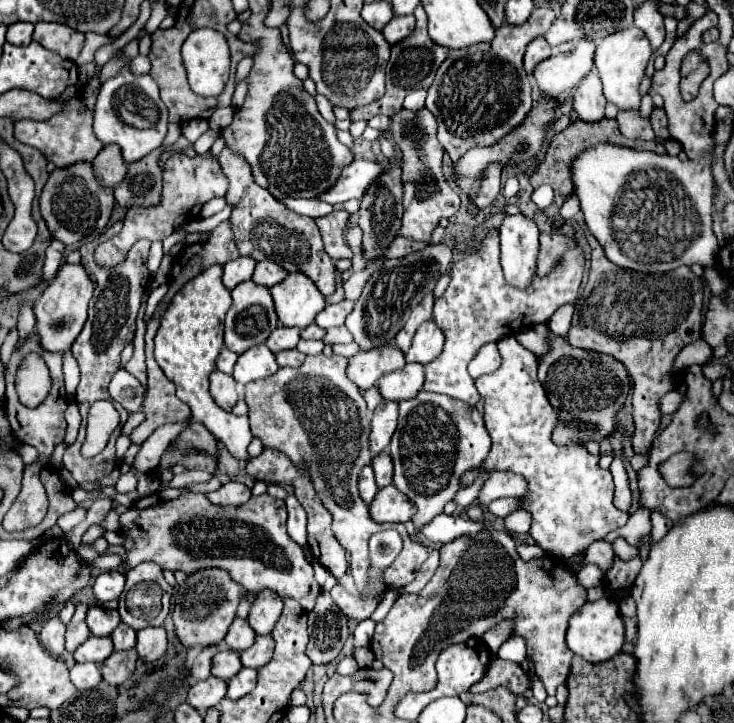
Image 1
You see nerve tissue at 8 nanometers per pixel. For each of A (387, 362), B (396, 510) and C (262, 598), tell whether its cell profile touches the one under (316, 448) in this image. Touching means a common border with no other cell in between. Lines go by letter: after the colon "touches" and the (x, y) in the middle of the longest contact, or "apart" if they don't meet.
A: touches (349, 377)
B: touches (381, 523)
C: apart

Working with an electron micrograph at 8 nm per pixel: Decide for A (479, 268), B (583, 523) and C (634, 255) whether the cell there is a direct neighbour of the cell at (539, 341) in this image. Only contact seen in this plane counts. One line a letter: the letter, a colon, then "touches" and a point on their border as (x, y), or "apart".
A: touches (531, 326)
B: touches (527, 348)
C: apart

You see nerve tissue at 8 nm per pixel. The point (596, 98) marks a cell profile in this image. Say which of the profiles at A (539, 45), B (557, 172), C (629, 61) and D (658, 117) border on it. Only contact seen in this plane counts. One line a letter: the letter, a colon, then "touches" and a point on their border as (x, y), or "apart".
A: apart
B: touches (589, 121)
C: touches (601, 84)
D: apart

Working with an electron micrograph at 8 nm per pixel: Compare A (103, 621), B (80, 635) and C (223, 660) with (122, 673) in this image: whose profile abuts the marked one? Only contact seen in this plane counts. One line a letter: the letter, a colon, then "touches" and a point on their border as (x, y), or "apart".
A: apart
B: apart
C: apart

